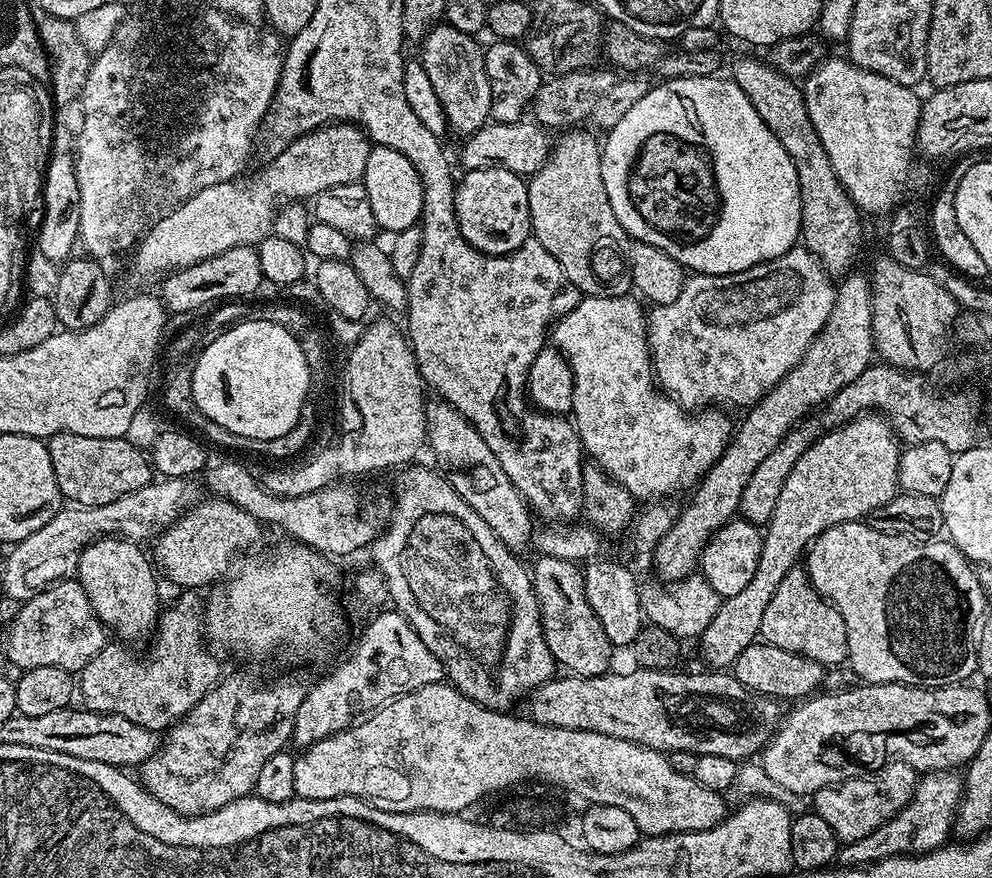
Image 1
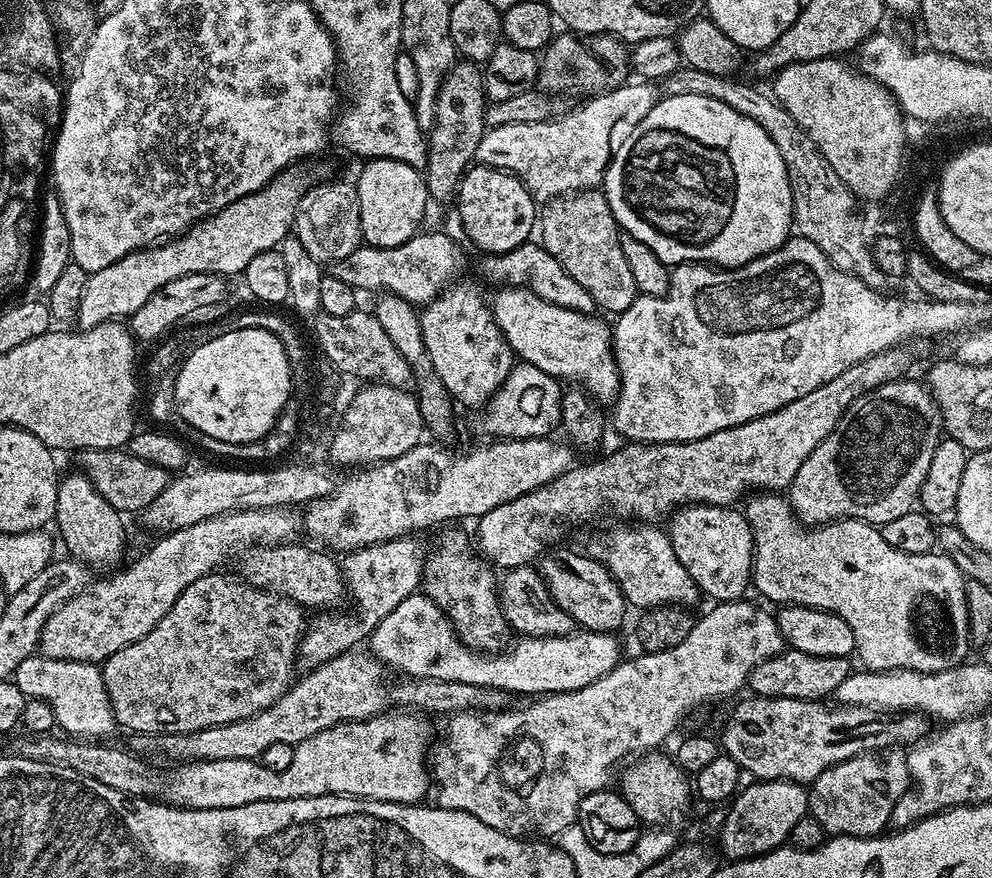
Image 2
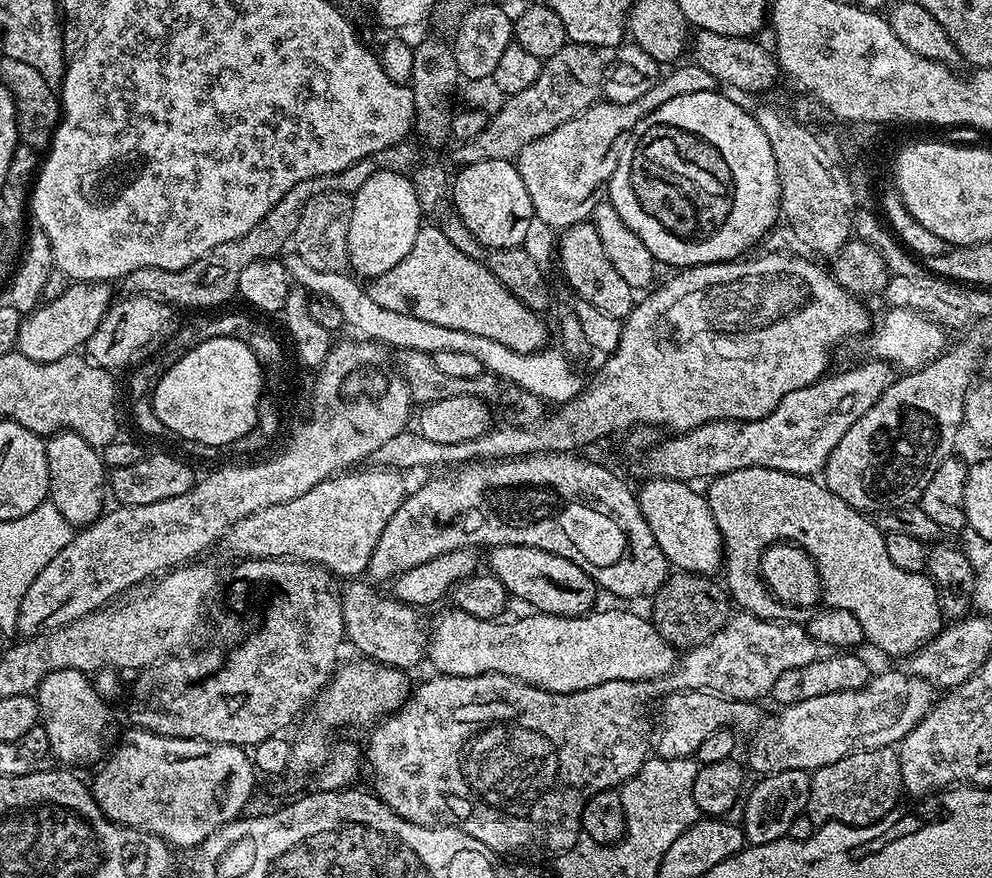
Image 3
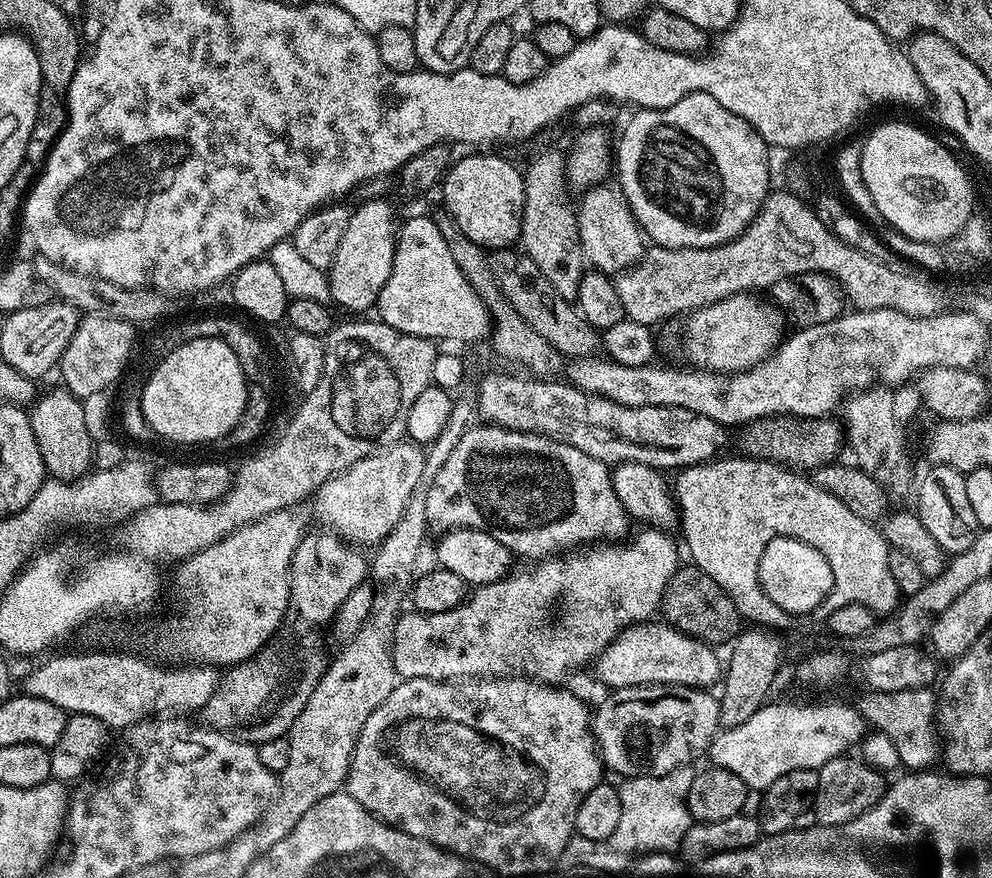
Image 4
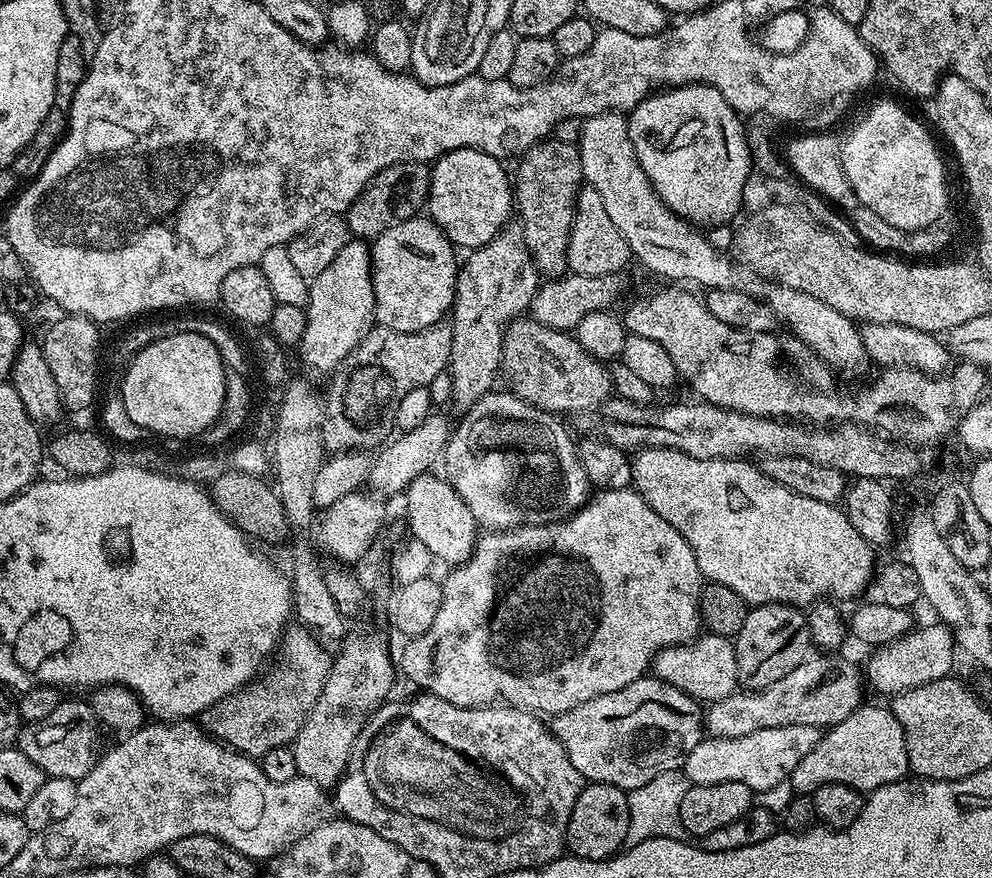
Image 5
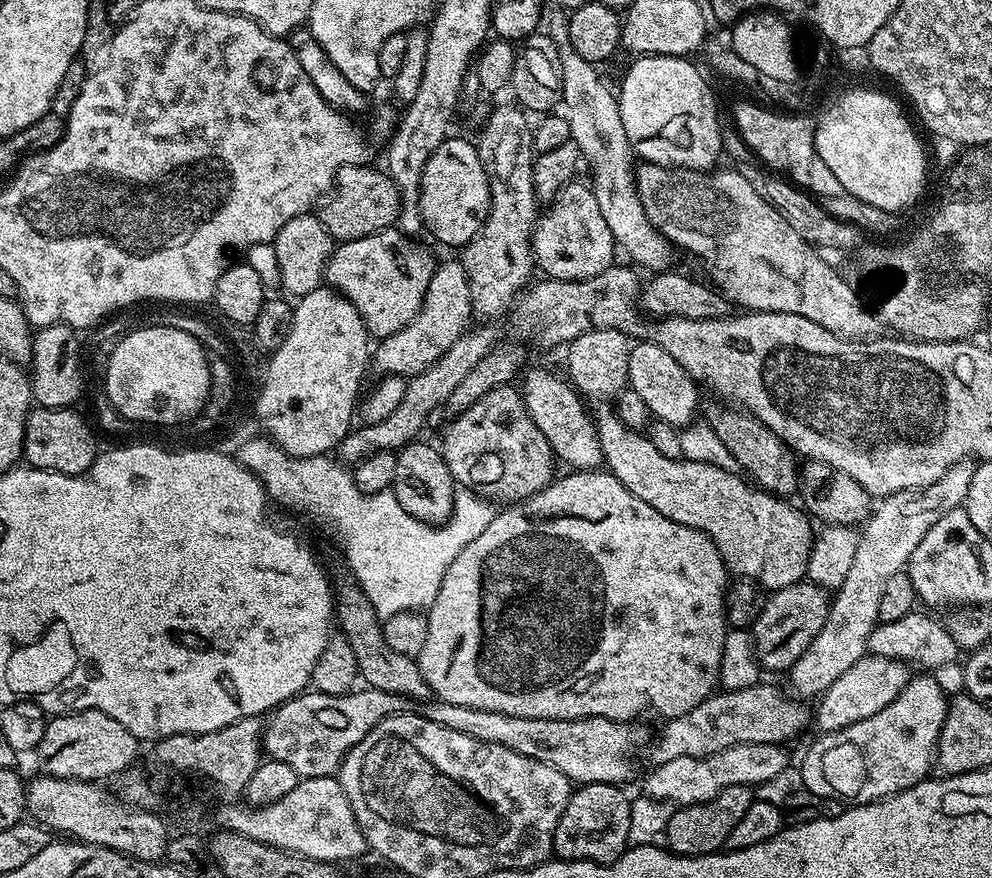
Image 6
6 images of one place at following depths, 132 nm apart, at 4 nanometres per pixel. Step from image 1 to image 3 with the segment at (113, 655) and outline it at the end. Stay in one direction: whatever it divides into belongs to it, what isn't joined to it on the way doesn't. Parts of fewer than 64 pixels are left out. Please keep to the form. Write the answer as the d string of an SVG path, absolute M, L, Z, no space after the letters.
M308 563L308 574L314 574L316 580L316 606L308 608L302 604L292 604L292 602L276 602L268 614L268 624L265 628L259 629L254 623L247 625L248 629L254 633L248 644L245 644L240 651L234 652L232 660L228 660L228 664L224 664L224 668L220 668L220 672L215 672L209 676L193 676L190 677L185 671L185 664L174 663L165 659L163 662L157 663L155 666L149 666L139 673L140 676L132 684L132 697L128 700L128 716L132 719L131 723L138 728L144 728L147 732L153 732L159 736L173 736L174 738L186 738L187 740L209 740L215 744L234 744L237 746L254 746L258 742L262 742L271 736L281 735L285 731L284 727L299 714L300 710L308 703L308 705L316 698L320 689L328 683L334 669L337 667L338 659L336 655L340 652L340 643L345 643L344 635L344 619L342 618L342 606L340 605L340 593L337 585L334 583L334 577L326 568L321 568L319 564Z

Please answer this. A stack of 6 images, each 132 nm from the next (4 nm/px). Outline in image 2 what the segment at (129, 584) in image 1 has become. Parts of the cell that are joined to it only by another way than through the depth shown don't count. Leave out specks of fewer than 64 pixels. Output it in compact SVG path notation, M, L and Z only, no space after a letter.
M83 474L75 475L63 477L60 480L54 517L55 527L60 527L60 536L64 539L65 546L68 547L67 555L85 566L116 563L119 565L121 563L121 561L119 562L120 555L124 552L124 524L120 521L123 520L121 513L117 512L114 506L110 506L110 502L106 502L106 498L102 498L102 494L98 494L98 490L94 490L94 486Z

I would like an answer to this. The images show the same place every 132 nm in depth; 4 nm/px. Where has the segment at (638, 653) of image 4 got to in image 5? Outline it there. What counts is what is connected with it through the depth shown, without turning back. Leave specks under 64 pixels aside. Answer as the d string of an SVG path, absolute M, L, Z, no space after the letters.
M704 634L691 644L663 648L653 660L651 671L659 680L670 682L670 686L678 686L678 690L701 702L721 700L734 695L740 688L735 646L726 636Z

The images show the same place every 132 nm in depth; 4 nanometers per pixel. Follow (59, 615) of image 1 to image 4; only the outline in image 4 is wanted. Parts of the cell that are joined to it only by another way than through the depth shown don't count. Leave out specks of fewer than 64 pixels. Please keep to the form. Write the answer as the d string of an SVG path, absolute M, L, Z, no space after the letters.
M401 442L391 444L389 448L381 448L379 452L372 456L354 462L354 466L350 466L340 475L331 476L311 497L310 508L315 519L317 516L324 523L321 525L325 529L335 532L341 540L346 540L353 546L380 545L397 525L402 512L406 508L407 499L410 498L411 490L414 489L414 482L421 477L424 456L425 449L421 445Z

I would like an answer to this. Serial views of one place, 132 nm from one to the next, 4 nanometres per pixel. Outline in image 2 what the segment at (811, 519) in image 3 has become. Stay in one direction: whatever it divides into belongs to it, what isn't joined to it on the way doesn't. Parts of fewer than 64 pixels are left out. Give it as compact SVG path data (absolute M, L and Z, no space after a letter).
M772 490L765 491L763 494L752 494L748 498L748 505L743 505L742 511L744 517L748 519L748 525L752 531L754 549L750 584L753 589L757 588L766 599L773 600L776 606L797 604L803 608L817 608L823 612L833 612L835 616L842 618L842 622L846 622L846 626L850 626L850 630L854 630L855 655L860 656L861 662L864 663L861 665L869 672L889 672L899 668L919 672L941 672L956 668L969 659L968 611L966 610L966 590L964 589L966 579L950 557L936 550L922 554L906 554L902 550L894 550L894 546L890 546L890 542L886 542L886 538L882 538L879 527L865 524L863 520L834 520L819 526L805 526L797 520L792 505L788 503L787 499Z

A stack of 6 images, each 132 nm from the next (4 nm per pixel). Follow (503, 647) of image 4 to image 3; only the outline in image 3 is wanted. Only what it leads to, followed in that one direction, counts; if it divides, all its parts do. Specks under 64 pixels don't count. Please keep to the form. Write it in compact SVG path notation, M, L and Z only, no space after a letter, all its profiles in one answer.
M360 578L347 581L345 588L339 589L344 635L347 643L357 648L361 657L377 660L391 668L412 670L419 660L425 659L428 650L429 625L424 625L421 609L403 604L401 600L379 596L371 583L363 584Z

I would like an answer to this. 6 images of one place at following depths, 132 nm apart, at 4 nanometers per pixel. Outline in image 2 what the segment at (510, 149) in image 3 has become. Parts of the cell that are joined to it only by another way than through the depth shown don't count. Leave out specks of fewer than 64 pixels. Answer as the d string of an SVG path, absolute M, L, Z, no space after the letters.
M567 30L553 35L547 48L543 49L540 60L538 84L545 93L552 92L588 92L597 94L617 88L629 79L630 48L617 36L598 34L580 34Z

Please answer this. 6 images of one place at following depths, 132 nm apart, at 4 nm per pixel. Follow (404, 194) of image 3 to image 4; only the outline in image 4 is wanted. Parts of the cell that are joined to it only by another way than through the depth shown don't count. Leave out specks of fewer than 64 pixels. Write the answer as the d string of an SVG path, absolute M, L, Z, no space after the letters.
M381 198L365 200L355 205L350 226L346 226L346 234L342 234L338 254L334 254L332 267L327 269L331 303L337 309L345 308L348 314L367 313L364 311L375 305L376 299L382 294L382 286L386 286L386 278L390 278L398 219L396 220L396 212L388 202L387 199Z

